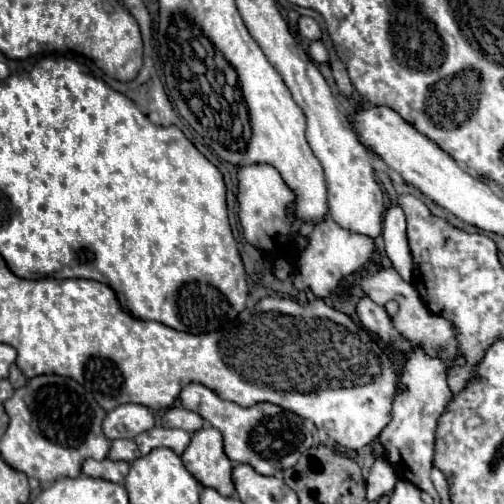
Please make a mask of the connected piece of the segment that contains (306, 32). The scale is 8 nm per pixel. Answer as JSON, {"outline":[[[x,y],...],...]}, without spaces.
{"outline":[[[300,17],[298,27],[300,27],[300,35],[306,37],[308,41],[318,41],[322,37],[322,31],[312,17]]]}

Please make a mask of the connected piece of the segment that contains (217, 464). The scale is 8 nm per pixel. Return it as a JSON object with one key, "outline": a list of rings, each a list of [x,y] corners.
{"outline":[[[204,425],[202,431],[192,435],[190,445],[182,453],[182,463],[204,487],[212,487],[224,497],[232,497],[236,493],[230,477],[232,461],[224,453],[220,431],[212,425]]]}

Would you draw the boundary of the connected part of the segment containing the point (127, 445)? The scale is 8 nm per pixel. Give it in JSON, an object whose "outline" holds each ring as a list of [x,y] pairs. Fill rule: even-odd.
{"outline":[[[116,439],[116,441],[112,441],[108,457],[114,459],[114,461],[132,463],[132,461],[140,459],[142,455],[140,455],[140,451],[138,451],[138,447],[136,447],[134,441],[130,441],[130,439]]]}

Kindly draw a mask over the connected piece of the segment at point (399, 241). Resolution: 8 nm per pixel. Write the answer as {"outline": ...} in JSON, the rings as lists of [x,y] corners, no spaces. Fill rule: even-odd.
{"outline":[[[390,207],[384,217],[384,231],[382,231],[384,243],[386,243],[386,255],[392,261],[394,269],[400,273],[404,281],[412,281],[412,255],[408,249],[406,239],[406,217],[402,215],[400,207]]]}

